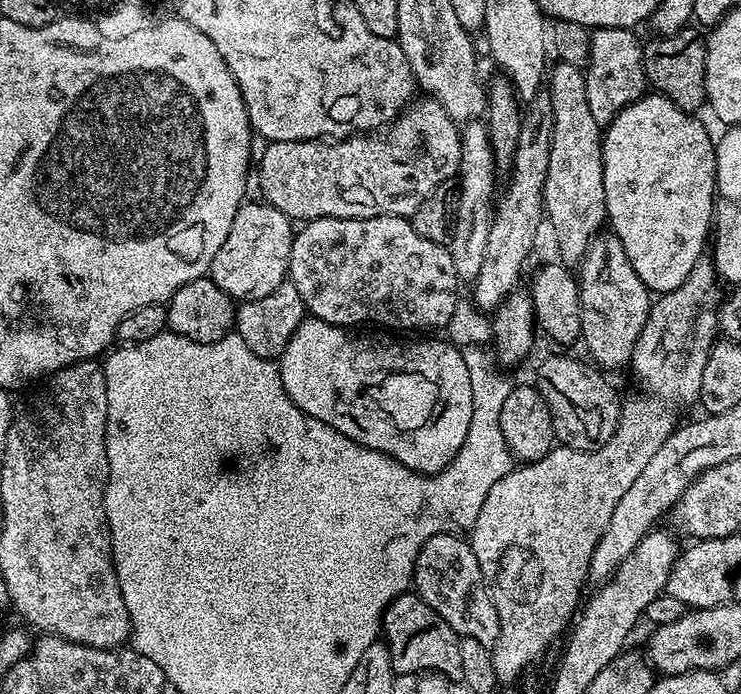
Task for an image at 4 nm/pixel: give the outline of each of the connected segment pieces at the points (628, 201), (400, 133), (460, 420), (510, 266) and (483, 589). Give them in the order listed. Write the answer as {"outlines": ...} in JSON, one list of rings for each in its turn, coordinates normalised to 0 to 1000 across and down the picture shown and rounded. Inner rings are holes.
{"outlines":[[[[870,135],[841,156],[812,196],[819,321],[838,346],[857,393],[880,424],[915,418],[926,406],[926,395],[937,389],[937,378],[951,367],[958,346],[966,285],[966,209],[954,182],[939,171],[945,170],[910,153],[904,141]]],[[[561,141],[556,148],[522,180],[524,202],[517,202],[513,193],[482,193],[468,199],[453,199],[444,205],[441,200],[429,202],[368,202],[360,209],[362,215],[356,220],[350,220],[348,236],[351,231],[351,244],[344,244],[343,259],[351,264],[351,277],[355,293],[367,294],[381,308],[386,308],[389,316],[395,320],[414,320],[449,311],[451,314],[499,314],[501,311],[543,311],[553,314],[570,297],[570,291],[584,277],[588,269],[606,256],[614,255],[621,245],[621,192],[618,189],[617,174],[602,164],[599,154],[584,141]]],[[[412,454],[402,476],[391,487],[391,493],[383,509],[375,514],[375,529],[381,556],[386,568],[418,602],[429,602],[429,608],[440,608],[451,620],[467,625],[478,637],[483,637],[491,646],[510,648],[522,657],[530,657],[543,671],[548,671],[555,680],[567,680],[572,686],[587,686],[601,671],[621,653],[623,637],[629,637],[629,625],[634,620],[634,608],[640,597],[640,568],[637,566],[637,552],[634,550],[634,533],[629,533],[625,506],[603,488],[583,490],[588,487],[540,487],[533,490],[533,483],[513,481],[518,484],[474,484],[476,480],[467,473],[459,473],[455,467],[435,464],[429,458]]],[[[730,135],[717,146],[714,159],[706,169],[706,184],[699,199],[698,220],[694,222],[692,242],[684,255],[686,272],[680,284],[668,293],[661,326],[661,343],[656,343],[656,367],[650,372],[650,389],[645,389],[642,402],[636,405],[634,432],[649,447],[668,447],[687,422],[698,416],[696,406],[702,390],[723,352],[723,339],[729,334],[729,317],[735,316],[734,264],[737,245],[742,233],[744,195],[737,193],[737,180],[742,173],[738,137]]],[[[598,767],[582,772],[564,793],[556,833],[560,857],[570,860],[575,873],[590,882],[617,916],[640,919],[660,937],[669,932],[675,912],[672,879],[650,833],[645,804],[640,804],[636,782],[625,771]]]]}

